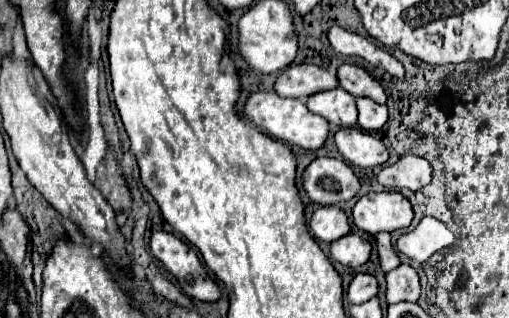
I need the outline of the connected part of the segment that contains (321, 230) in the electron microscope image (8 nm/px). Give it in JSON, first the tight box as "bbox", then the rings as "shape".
{"bbox":[309,206,351,242],"shape":[[[319,206],[309,224],[311,234],[321,242],[335,242],[351,232],[347,216],[337,206]]]}

